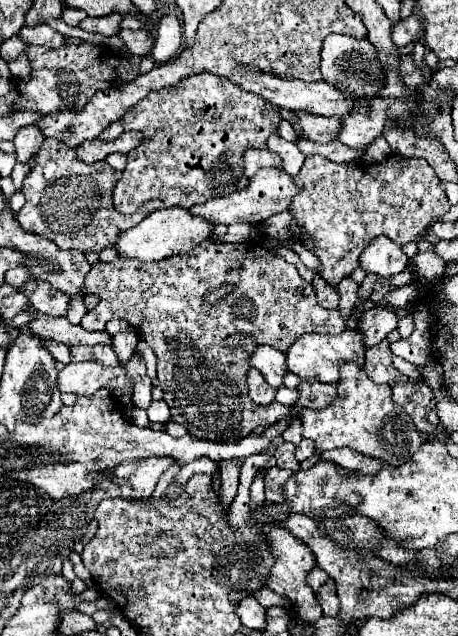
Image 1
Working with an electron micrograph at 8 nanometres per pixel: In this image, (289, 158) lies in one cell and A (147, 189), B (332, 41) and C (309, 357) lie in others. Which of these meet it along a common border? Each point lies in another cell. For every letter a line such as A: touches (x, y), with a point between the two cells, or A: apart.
A: touches (269, 138)
B: apart
C: apart

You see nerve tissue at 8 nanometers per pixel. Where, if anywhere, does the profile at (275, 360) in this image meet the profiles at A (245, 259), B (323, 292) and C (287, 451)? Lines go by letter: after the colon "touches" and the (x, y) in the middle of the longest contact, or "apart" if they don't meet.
A: touches (271, 347)
B: apart
C: apart

